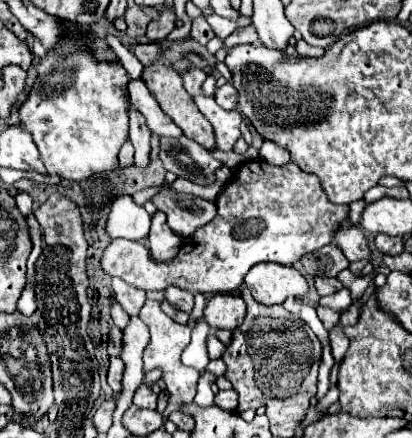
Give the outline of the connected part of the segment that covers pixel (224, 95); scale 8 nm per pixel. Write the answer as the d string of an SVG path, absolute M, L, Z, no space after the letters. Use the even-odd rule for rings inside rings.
M226 83L226 85L218 87L218 91L214 93L214 97L216 97L216 103L218 103L220 107L224 107L224 109L234 109L234 107L236 107L236 99L238 99L238 91L236 91L230 83Z

